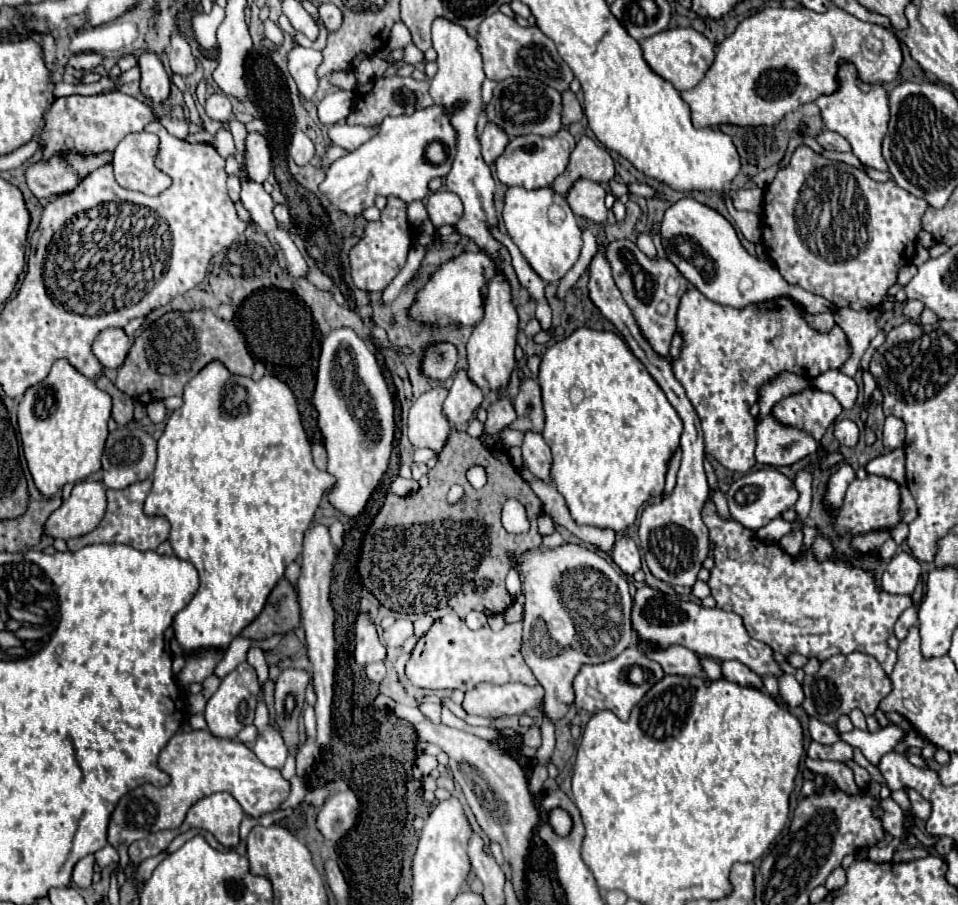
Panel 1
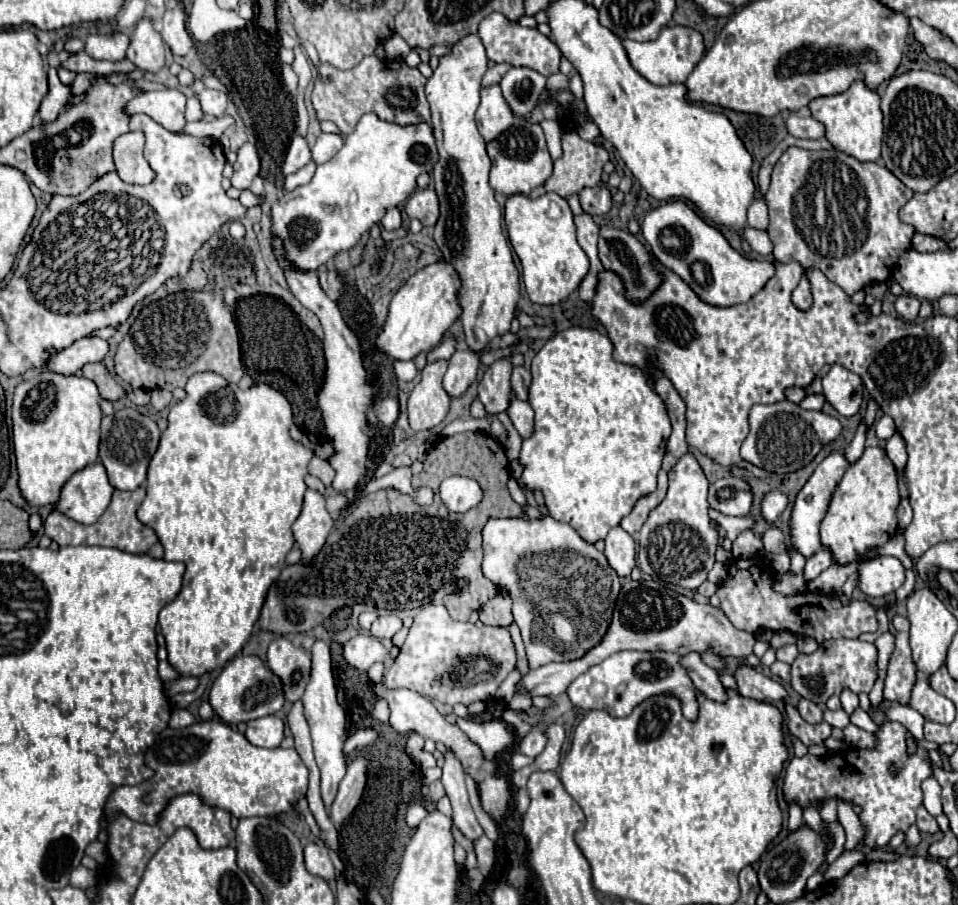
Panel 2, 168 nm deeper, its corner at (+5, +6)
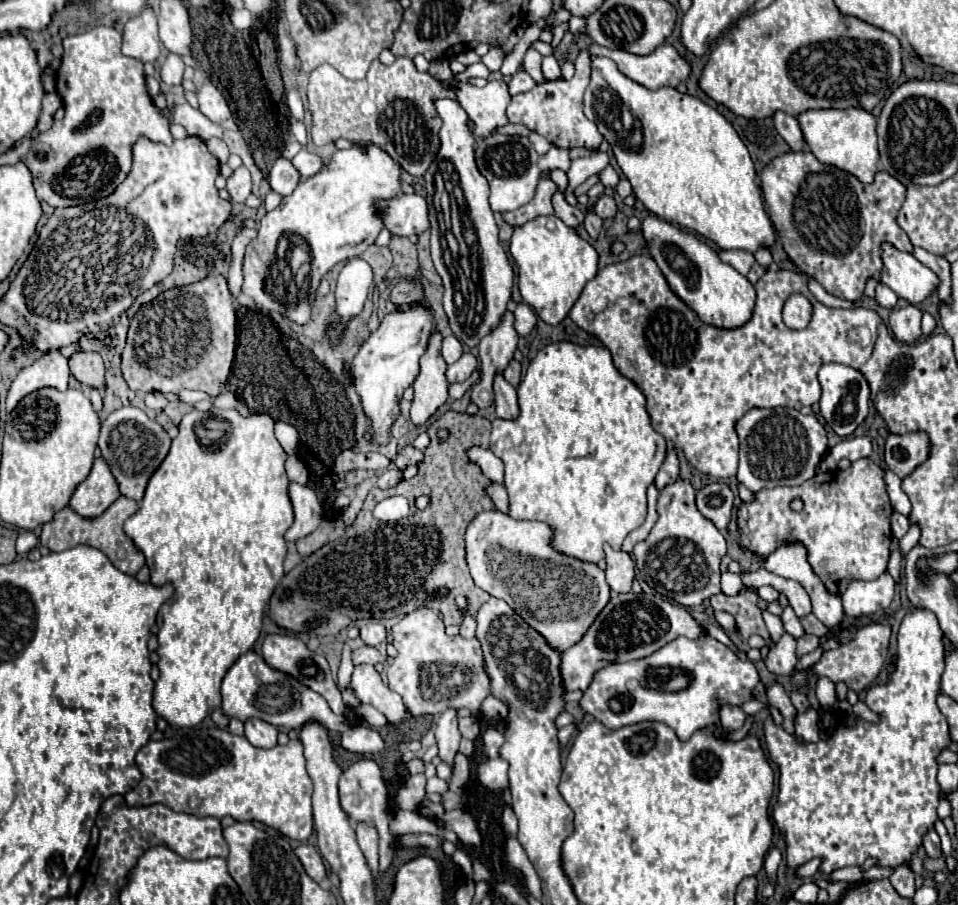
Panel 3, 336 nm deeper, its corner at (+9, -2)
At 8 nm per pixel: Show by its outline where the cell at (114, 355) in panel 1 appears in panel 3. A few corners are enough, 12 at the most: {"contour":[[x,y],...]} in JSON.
{"contour":[[46,352],[20,370],[8,390],[8,412],[30,392],[66,390],[68,358]]}

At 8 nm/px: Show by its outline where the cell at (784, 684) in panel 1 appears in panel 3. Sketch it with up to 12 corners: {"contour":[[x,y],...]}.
{"contour":[[784,634],[766,658],[774,676],[796,668],[796,638]]}

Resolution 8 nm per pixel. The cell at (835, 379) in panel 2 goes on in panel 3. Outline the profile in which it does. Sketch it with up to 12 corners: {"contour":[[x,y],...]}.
{"contour":[[824,364],[820,414],[848,436],[868,414],[866,378]]}

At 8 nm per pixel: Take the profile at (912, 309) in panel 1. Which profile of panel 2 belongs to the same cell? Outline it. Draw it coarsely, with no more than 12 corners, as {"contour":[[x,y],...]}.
{"contour":[[900,296],[894,302],[898,316],[906,322],[918,318],[920,300]]}

